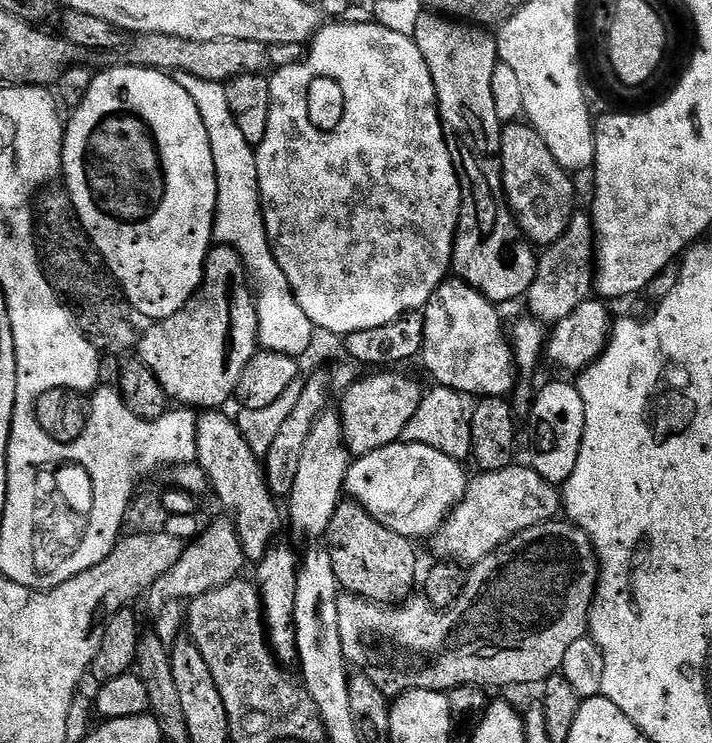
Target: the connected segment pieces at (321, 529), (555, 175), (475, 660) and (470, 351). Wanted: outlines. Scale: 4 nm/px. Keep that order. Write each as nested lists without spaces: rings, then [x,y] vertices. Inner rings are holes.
[[[324,410],[314,422],[302,449],[293,490],[286,497],[293,526],[308,536],[323,537],[327,533],[330,518],[334,516],[334,510],[342,503],[342,497],[346,492],[344,483],[348,477],[350,457],[348,449],[344,446],[339,415],[330,411]]]
[[[513,122],[503,125],[500,133],[499,160],[504,179],[504,197],[508,200],[509,213],[513,217],[516,215],[521,230],[525,232],[521,233],[536,246],[549,246],[562,238],[574,213],[572,203],[576,200],[576,188],[572,185],[573,177],[556,161],[554,154],[550,154],[550,146],[542,142],[542,138],[532,129],[531,124]]]
[[[564,518],[545,520],[538,526],[530,526],[530,530],[522,530],[514,538],[507,540],[498,550],[494,550],[486,558],[471,565],[458,597],[453,604],[447,605],[445,616],[440,616],[441,609],[423,595],[413,594],[403,602],[377,602],[365,596],[356,596],[353,592],[345,591],[338,598],[338,634],[342,638],[344,659],[353,669],[359,670],[368,680],[388,698],[396,698],[414,688],[430,688],[436,692],[447,693],[450,688],[463,684],[475,684],[478,688],[508,688],[511,684],[543,685],[544,681],[560,672],[562,658],[566,650],[570,650],[570,642],[578,642],[578,638],[588,636],[592,618],[592,603],[596,597],[596,584],[600,581],[600,562],[596,559],[596,551],[592,540],[580,527]]]
[[[459,278],[445,279],[430,294],[424,303],[424,368],[433,376],[435,383],[441,388],[449,388],[455,392],[463,392],[465,397],[483,398],[485,396],[507,397],[513,391],[518,380],[513,365],[512,346],[506,335],[506,326],[500,321],[497,305],[493,304],[478,290],[465,284]]]

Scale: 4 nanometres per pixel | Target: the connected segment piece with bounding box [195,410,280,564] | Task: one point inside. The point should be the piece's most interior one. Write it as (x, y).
(235, 475)

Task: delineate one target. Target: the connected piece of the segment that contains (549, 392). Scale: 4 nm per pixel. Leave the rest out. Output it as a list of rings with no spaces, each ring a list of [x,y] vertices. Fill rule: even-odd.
[[[575,383],[548,384],[535,393],[531,413],[527,417],[528,440],[532,443],[530,466],[551,484],[560,486],[572,476],[578,462],[578,450],[582,446],[582,434],[586,422],[586,410],[582,394]]]

